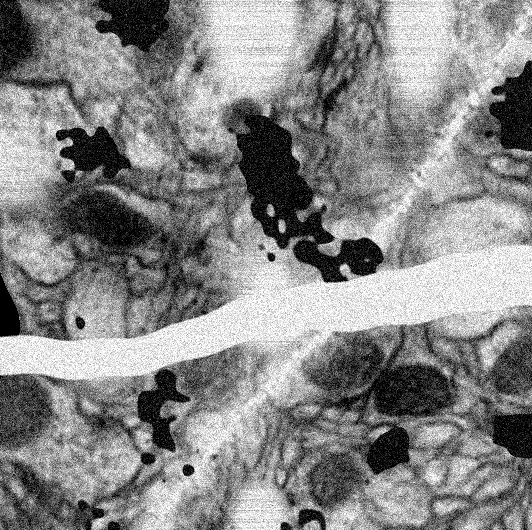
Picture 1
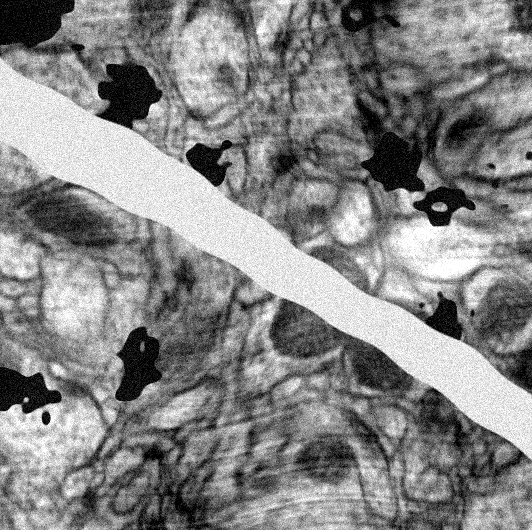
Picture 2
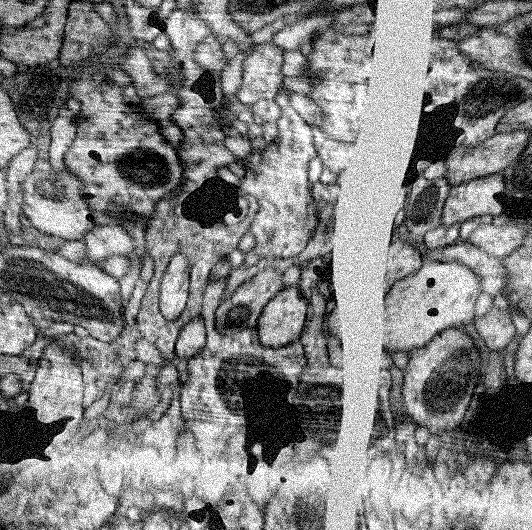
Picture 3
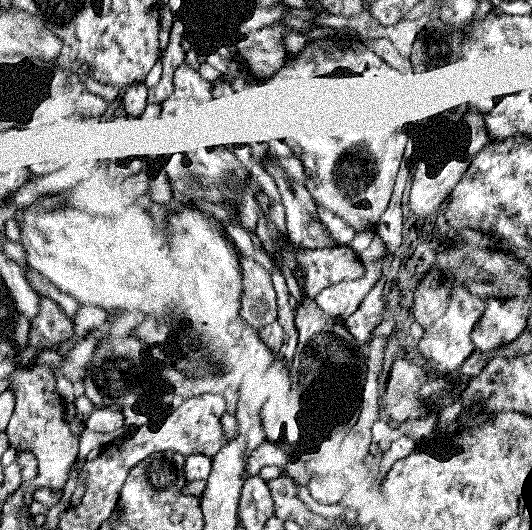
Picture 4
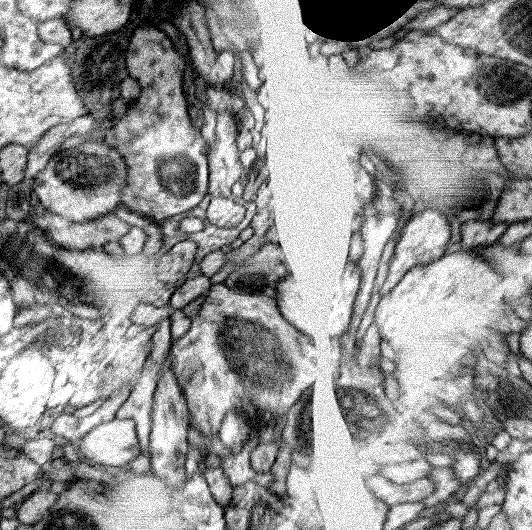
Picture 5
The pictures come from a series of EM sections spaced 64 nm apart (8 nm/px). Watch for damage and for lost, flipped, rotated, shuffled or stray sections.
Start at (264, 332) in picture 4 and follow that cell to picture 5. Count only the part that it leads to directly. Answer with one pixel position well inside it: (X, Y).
(189, 290)

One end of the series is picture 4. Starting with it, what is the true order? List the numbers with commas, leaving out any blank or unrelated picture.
4, 2, 1, 3, 5

